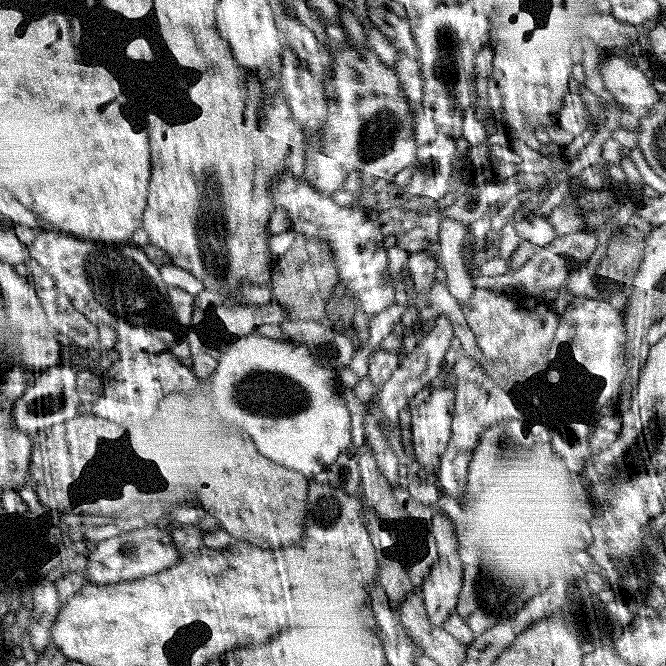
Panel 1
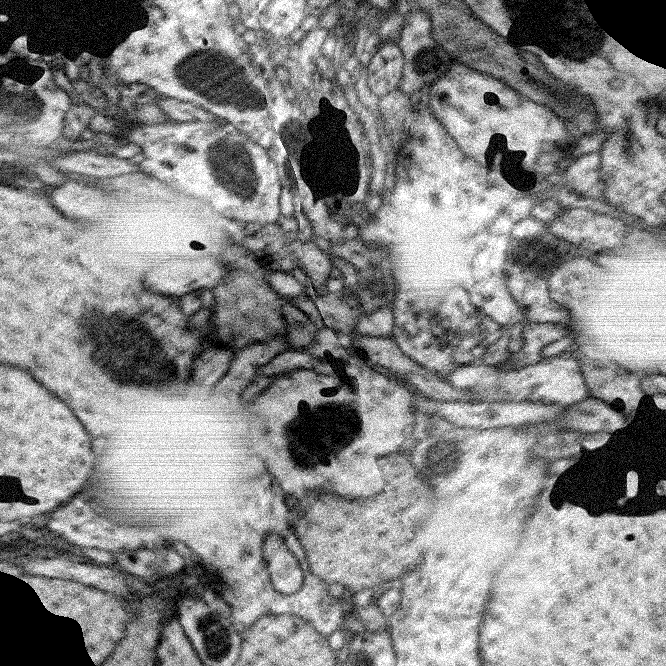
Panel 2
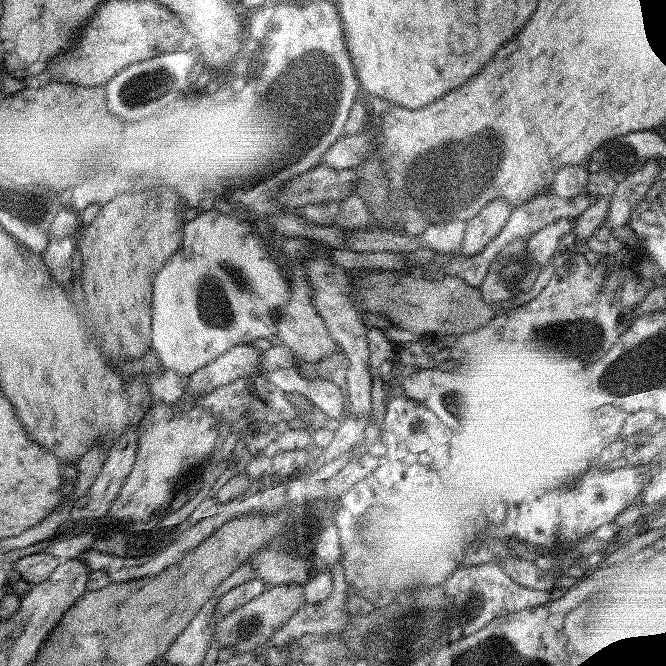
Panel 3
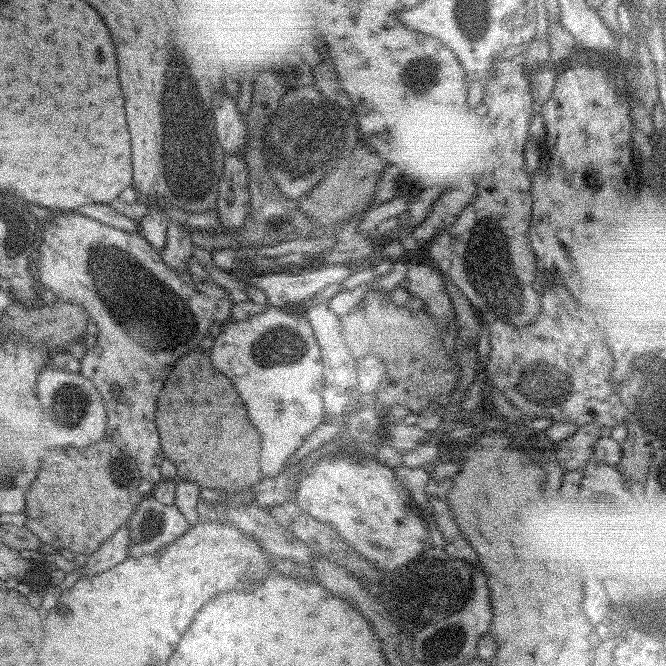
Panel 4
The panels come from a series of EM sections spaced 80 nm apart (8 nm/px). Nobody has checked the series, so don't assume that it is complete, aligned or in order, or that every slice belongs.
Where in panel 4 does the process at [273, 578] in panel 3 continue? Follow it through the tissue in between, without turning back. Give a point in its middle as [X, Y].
[574, 453]

